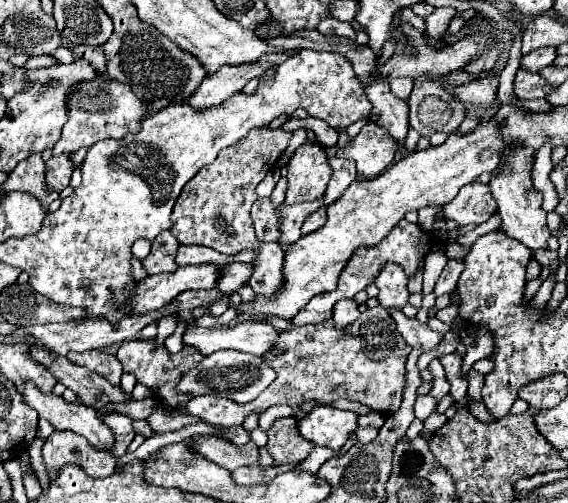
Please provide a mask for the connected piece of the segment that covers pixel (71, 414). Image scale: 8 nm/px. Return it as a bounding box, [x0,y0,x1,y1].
[21,382,113,450]

